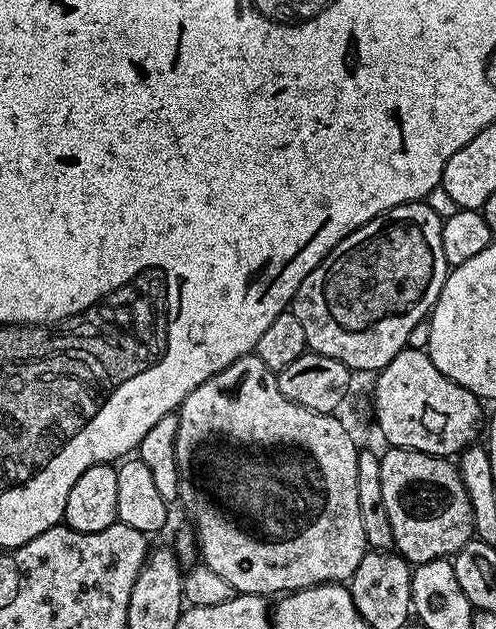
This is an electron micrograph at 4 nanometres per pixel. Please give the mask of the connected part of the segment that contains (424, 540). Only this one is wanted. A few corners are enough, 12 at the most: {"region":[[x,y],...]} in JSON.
{"region":[[387,446],[380,490],[397,554],[452,557],[475,534],[449,458]]}

